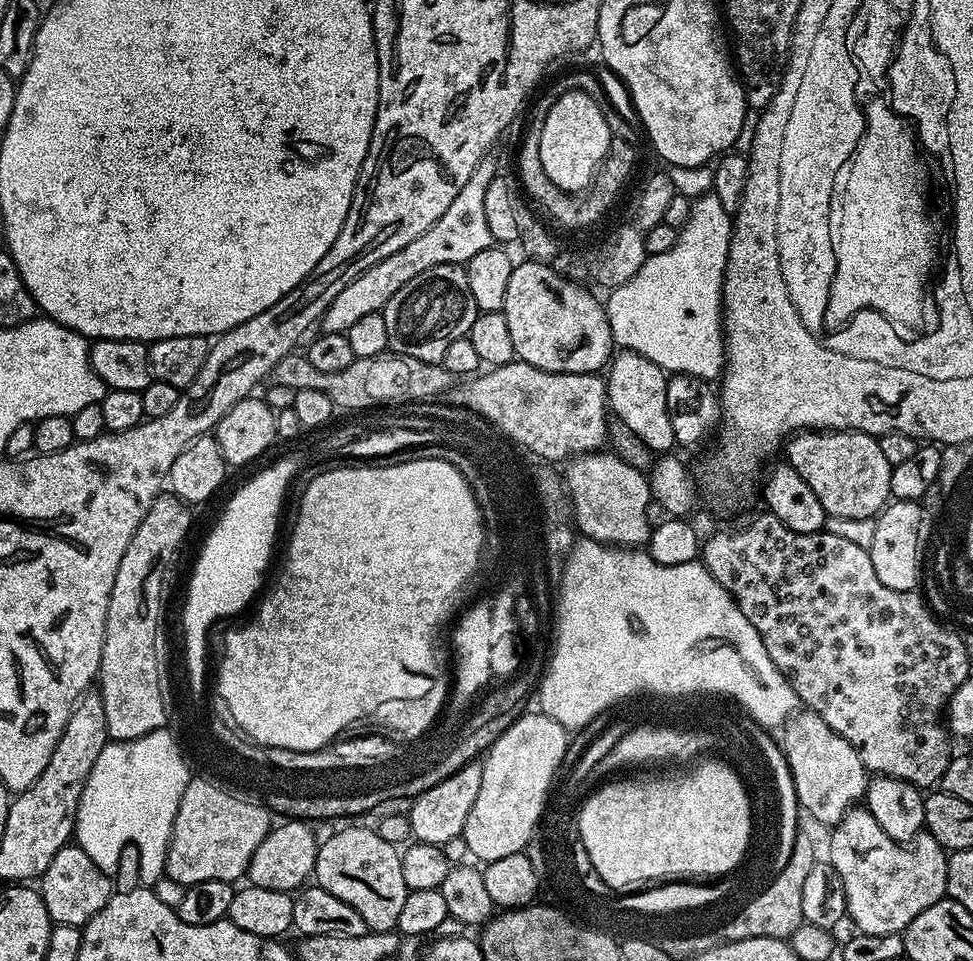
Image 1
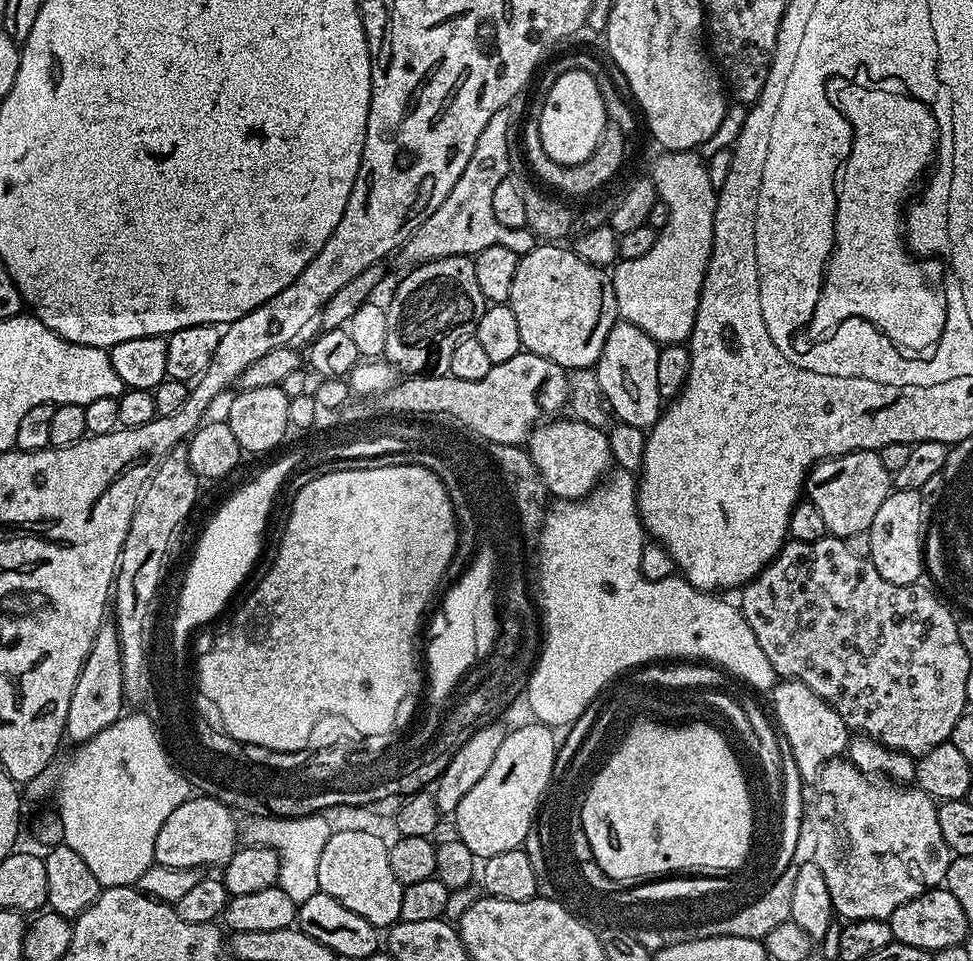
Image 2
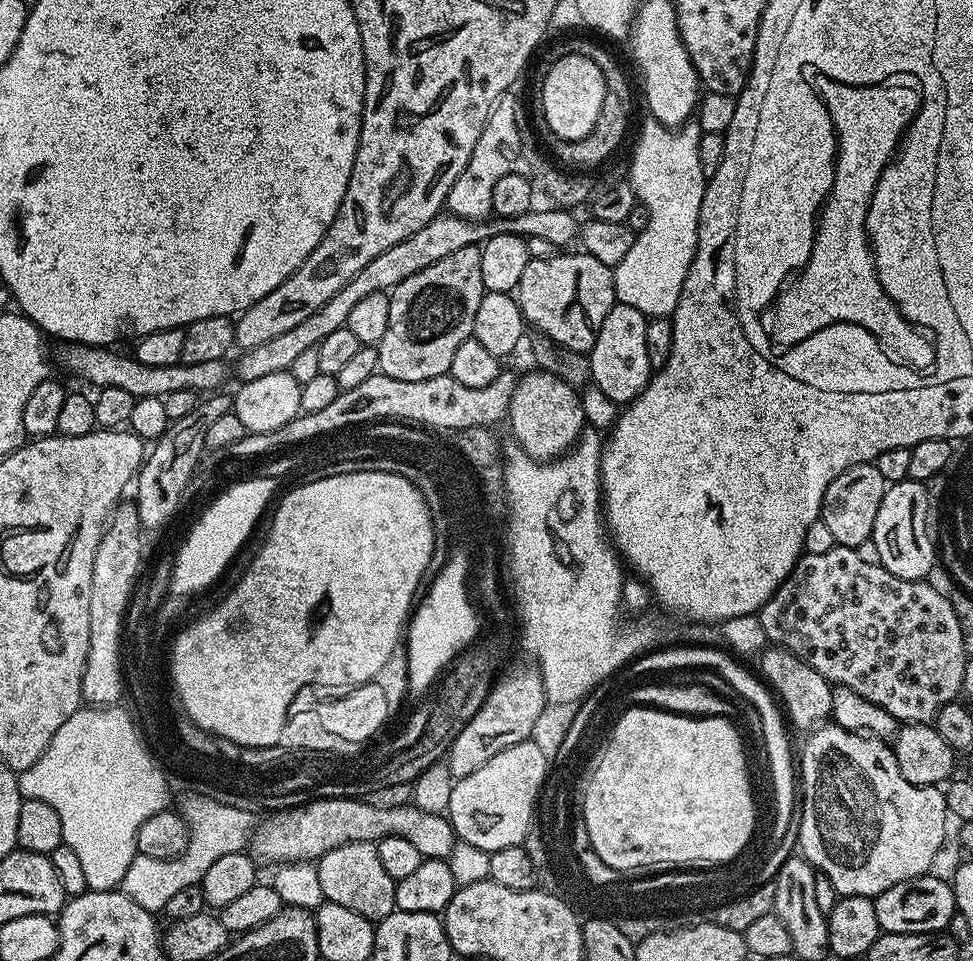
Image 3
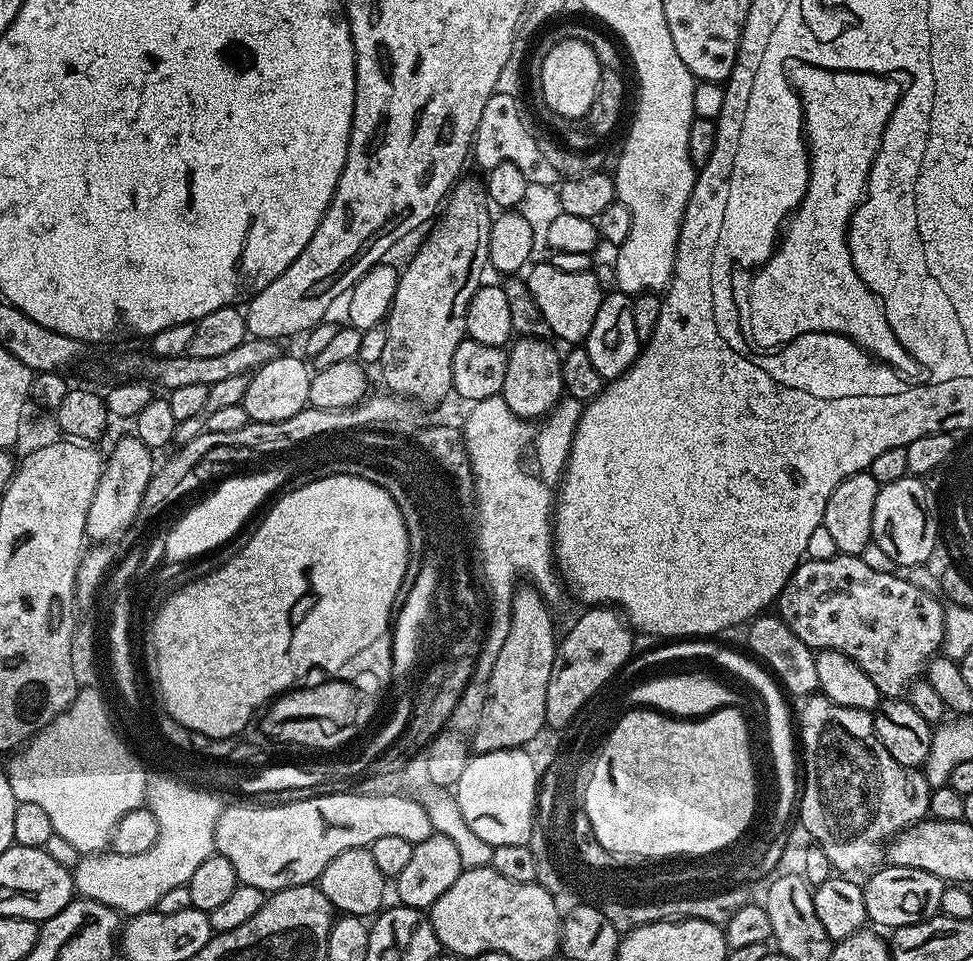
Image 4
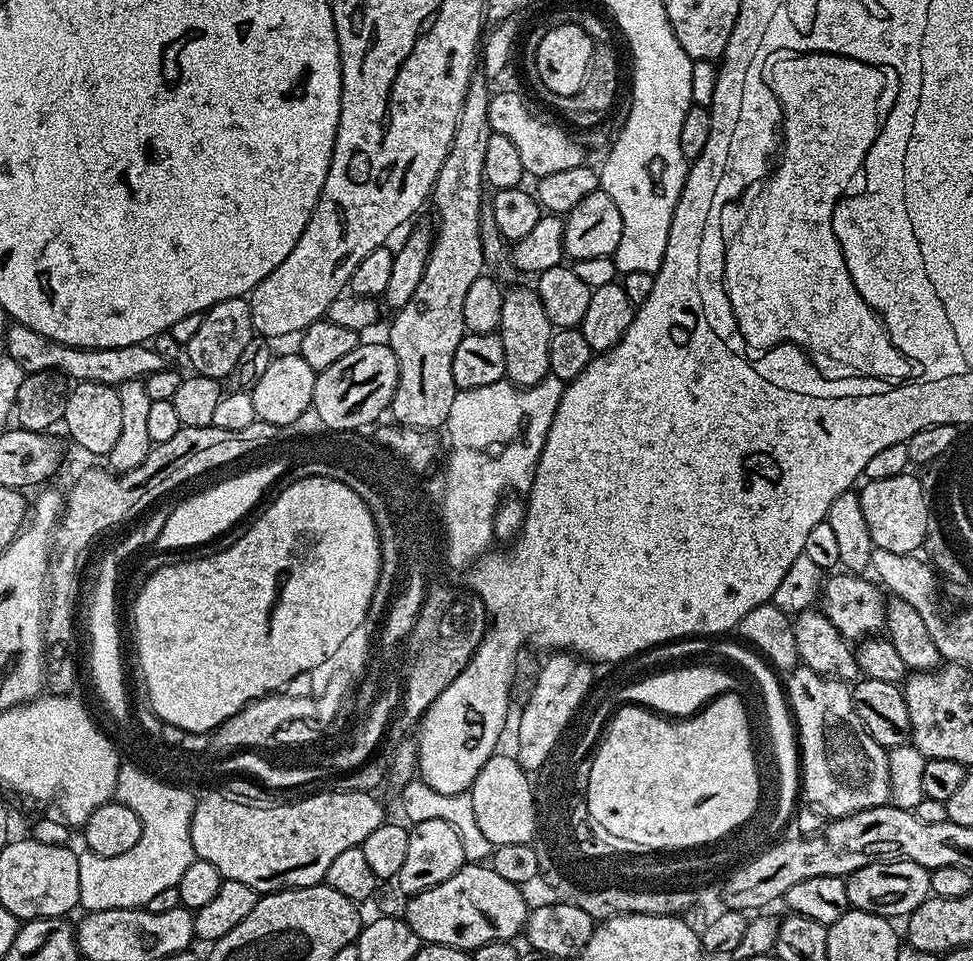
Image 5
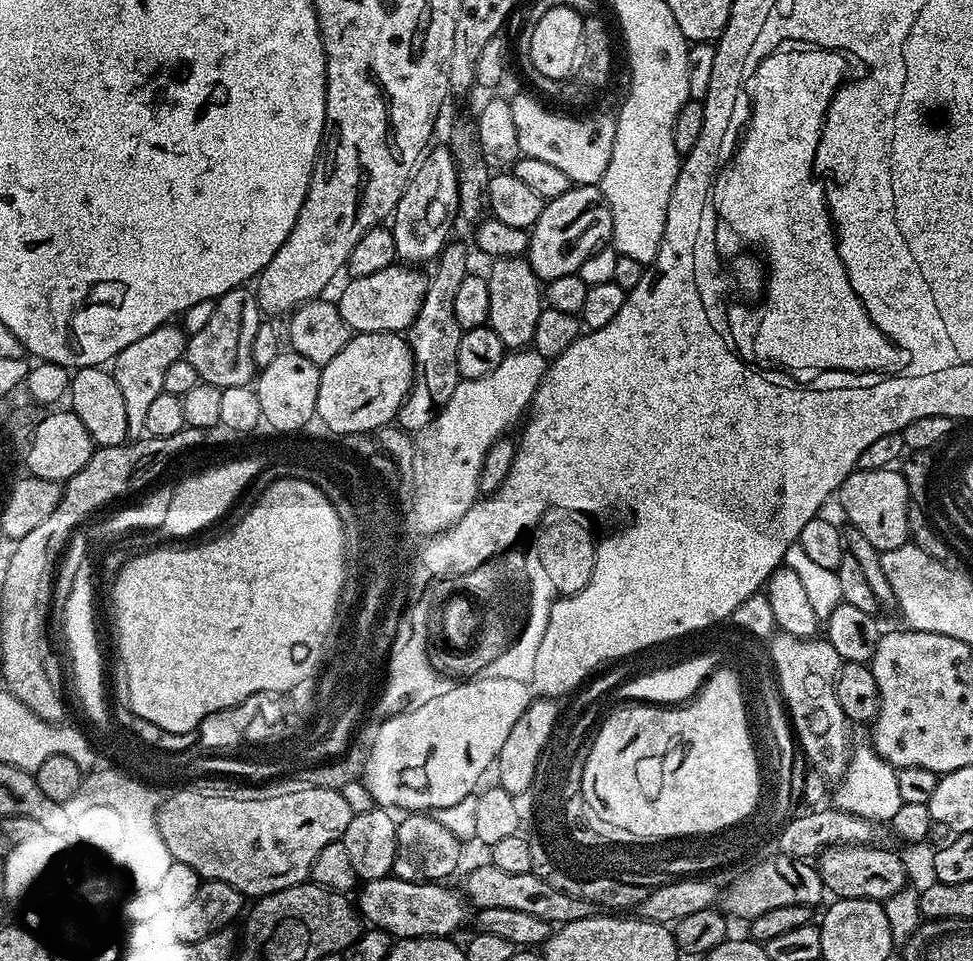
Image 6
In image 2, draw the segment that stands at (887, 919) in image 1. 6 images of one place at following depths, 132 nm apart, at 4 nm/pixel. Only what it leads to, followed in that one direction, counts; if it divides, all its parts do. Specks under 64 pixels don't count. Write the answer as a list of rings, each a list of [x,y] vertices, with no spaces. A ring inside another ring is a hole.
[[[837,758],[824,767],[823,772],[814,781],[816,801],[812,804],[812,840],[816,843],[814,862],[818,870],[822,870],[822,878],[826,878],[826,890],[830,890],[832,911],[837,917],[849,920],[887,920],[902,906],[902,902],[910,902],[910,898],[918,898],[918,894],[928,892],[932,888],[941,887],[947,881],[948,867],[952,865],[954,854],[946,846],[946,838],[942,838],[942,830],[938,827],[938,804],[931,796],[915,786],[893,786],[888,782],[877,782],[860,772],[847,758]]]

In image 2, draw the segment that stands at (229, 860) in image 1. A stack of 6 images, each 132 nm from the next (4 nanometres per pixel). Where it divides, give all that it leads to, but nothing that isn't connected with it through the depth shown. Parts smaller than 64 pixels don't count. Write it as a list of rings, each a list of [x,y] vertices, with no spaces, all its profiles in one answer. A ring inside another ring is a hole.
[[[189,796],[170,818],[162,822],[158,838],[154,841],[154,861],[161,868],[207,869],[207,864],[222,866],[234,855],[238,847],[238,820],[233,809],[214,796]]]

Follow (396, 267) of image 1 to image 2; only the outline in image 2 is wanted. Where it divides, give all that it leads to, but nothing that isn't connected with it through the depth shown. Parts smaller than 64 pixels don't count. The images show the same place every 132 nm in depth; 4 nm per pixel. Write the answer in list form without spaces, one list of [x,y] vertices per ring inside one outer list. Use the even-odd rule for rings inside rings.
[[[503,108],[490,118],[490,122],[486,122],[474,146],[474,154],[470,154],[470,162],[466,162],[466,170],[458,182],[454,182],[450,194],[446,194],[442,206],[432,209],[432,213],[417,224],[416,231],[401,243],[398,256],[404,270],[418,268],[421,264],[447,256],[475,254],[486,250],[486,246],[506,246],[506,250],[514,250],[519,257],[530,254],[530,250],[536,248],[538,237],[527,227],[502,226],[502,222],[494,218],[492,188],[505,180],[506,166],[514,156],[512,140],[508,137],[512,132],[510,113],[508,108]]]

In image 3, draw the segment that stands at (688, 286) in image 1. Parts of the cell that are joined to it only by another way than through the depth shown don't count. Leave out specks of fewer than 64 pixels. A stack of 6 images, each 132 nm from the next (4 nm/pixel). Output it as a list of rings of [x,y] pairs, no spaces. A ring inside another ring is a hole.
[[[649,119],[647,123],[640,128],[640,137],[637,138],[636,149],[632,152],[632,169],[629,170],[627,179],[636,192],[638,203],[646,206],[650,220],[646,222],[646,230],[636,233],[634,246],[630,246],[626,258],[616,264],[612,277],[619,303],[634,306],[634,310],[649,318],[668,318],[678,306],[682,282],[686,282],[690,262],[696,253],[698,214],[702,210],[706,183],[706,177],[702,174],[702,162],[698,158],[698,142],[702,133],[700,125],[695,122],[681,124],[679,128],[668,128],[654,119]]]

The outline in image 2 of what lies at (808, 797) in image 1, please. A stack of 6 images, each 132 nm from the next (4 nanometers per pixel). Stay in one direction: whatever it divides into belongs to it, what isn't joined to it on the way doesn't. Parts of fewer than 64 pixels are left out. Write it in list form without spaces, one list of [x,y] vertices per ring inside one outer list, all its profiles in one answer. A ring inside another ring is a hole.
[[[781,679],[770,689],[770,696],[770,712],[787,751],[792,751],[791,763],[792,760],[796,763],[796,772],[802,779],[808,782],[815,781],[825,766],[845,755],[850,739],[850,730],[846,722],[842,722],[838,710],[830,707],[827,700],[814,694],[810,686],[797,680]]]

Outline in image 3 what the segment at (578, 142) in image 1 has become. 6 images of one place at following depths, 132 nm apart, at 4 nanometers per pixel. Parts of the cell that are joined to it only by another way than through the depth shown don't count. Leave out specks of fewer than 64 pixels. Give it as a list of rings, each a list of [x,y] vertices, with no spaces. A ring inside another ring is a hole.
[[[566,54],[557,56],[551,61],[548,73],[540,84],[540,108],[544,111],[544,124],[552,136],[563,140],[581,140],[594,130],[594,122],[598,122],[598,114],[602,111],[602,102],[608,93],[606,78],[602,78],[602,70],[590,58],[582,58],[582,54]]]

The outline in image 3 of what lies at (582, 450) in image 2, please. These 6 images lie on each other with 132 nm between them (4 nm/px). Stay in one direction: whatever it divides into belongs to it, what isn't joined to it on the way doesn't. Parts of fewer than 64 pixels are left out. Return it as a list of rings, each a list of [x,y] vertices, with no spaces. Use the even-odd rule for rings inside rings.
[[[531,370],[517,379],[516,389],[510,398],[506,424],[512,427],[515,443],[527,456],[547,462],[570,452],[580,433],[584,431],[584,415],[580,392],[571,388],[562,378],[549,372]]]

